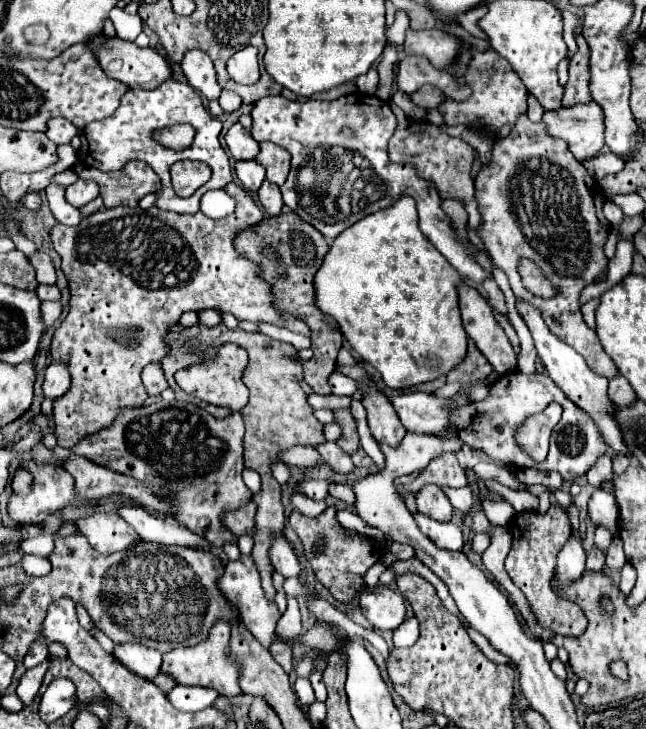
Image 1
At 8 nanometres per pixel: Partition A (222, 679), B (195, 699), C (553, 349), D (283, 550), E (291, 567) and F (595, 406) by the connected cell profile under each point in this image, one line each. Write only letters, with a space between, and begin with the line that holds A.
A
B
C F
D E

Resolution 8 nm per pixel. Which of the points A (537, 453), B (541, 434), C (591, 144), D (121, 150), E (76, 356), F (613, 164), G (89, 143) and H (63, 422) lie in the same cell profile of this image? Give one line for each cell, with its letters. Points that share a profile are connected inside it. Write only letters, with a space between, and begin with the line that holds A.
A B
C
D G
E H
F

